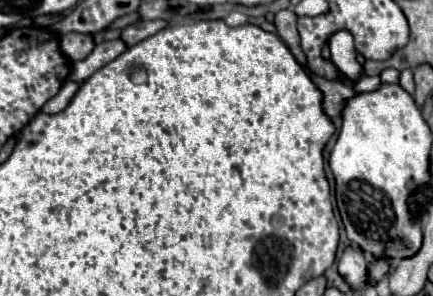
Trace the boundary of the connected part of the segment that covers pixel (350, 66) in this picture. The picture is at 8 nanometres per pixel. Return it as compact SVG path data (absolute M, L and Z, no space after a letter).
M338 30L328 38L328 48L332 54L332 64L336 66L336 70L340 74L344 74L348 80L352 80L352 88L356 92L368 92L368 90L376 90L376 86L380 86L380 78L378 76L368 76L364 74L362 66L358 64L356 58L356 50L354 50L354 42L352 42L352 34L348 30Z

